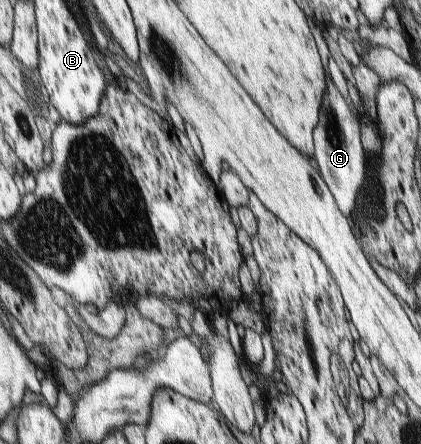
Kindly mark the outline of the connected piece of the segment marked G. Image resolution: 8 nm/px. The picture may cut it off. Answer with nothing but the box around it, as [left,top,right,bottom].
[313,76,365,219]

